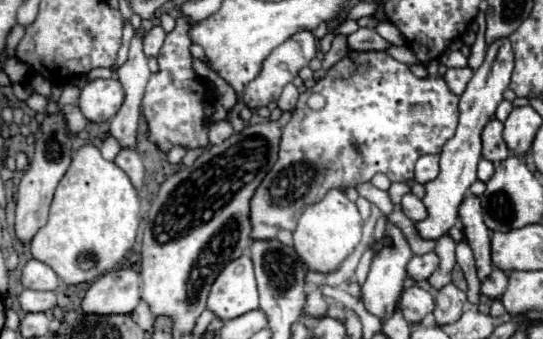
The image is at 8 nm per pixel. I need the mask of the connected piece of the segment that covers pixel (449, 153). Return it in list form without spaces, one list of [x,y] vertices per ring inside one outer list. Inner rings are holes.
[[[509,39],[493,41],[487,49],[487,57],[483,65],[473,73],[473,79],[467,83],[465,93],[459,99],[459,125],[455,135],[445,143],[441,153],[441,175],[429,183],[425,183],[425,197],[423,205],[427,209],[427,217],[423,221],[415,223],[415,229],[419,237],[437,241],[439,237],[447,235],[449,229],[457,223],[457,209],[471,187],[471,183],[477,179],[477,163],[481,159],[481,131],[495,115],[497,105],[503,101],[503,91],[509,87],[509,77],[513,71],[513,49]]]

